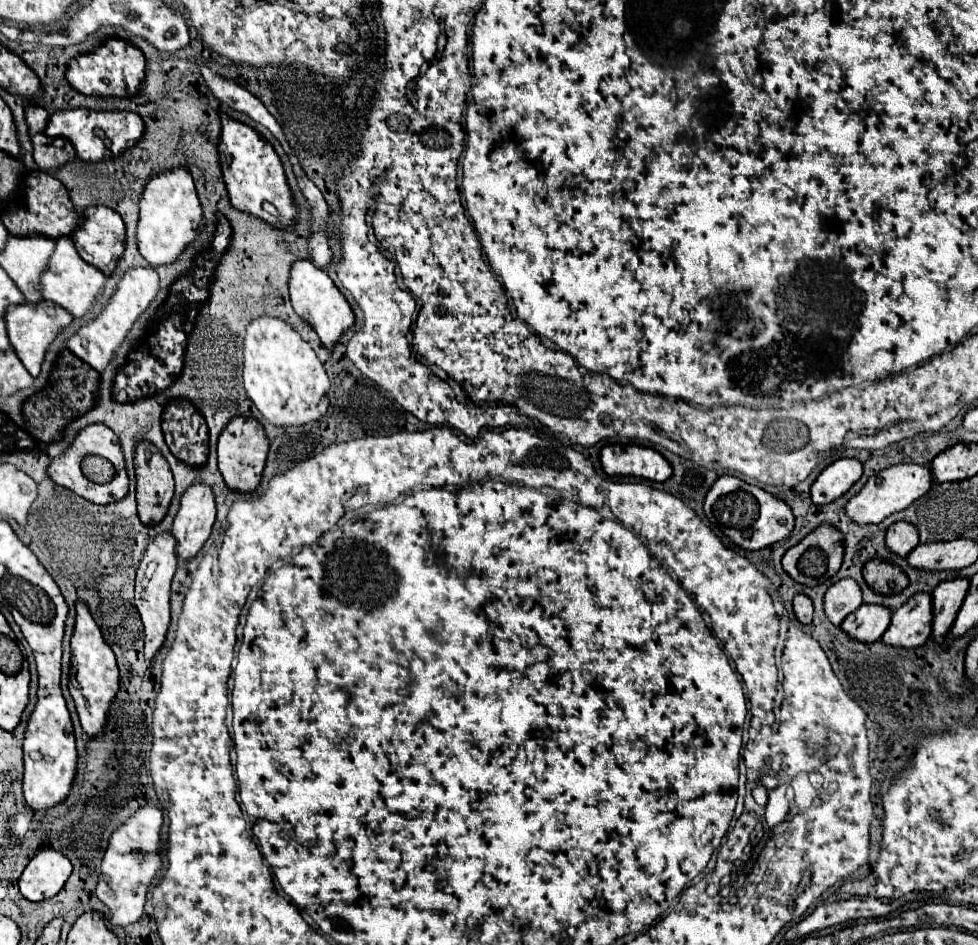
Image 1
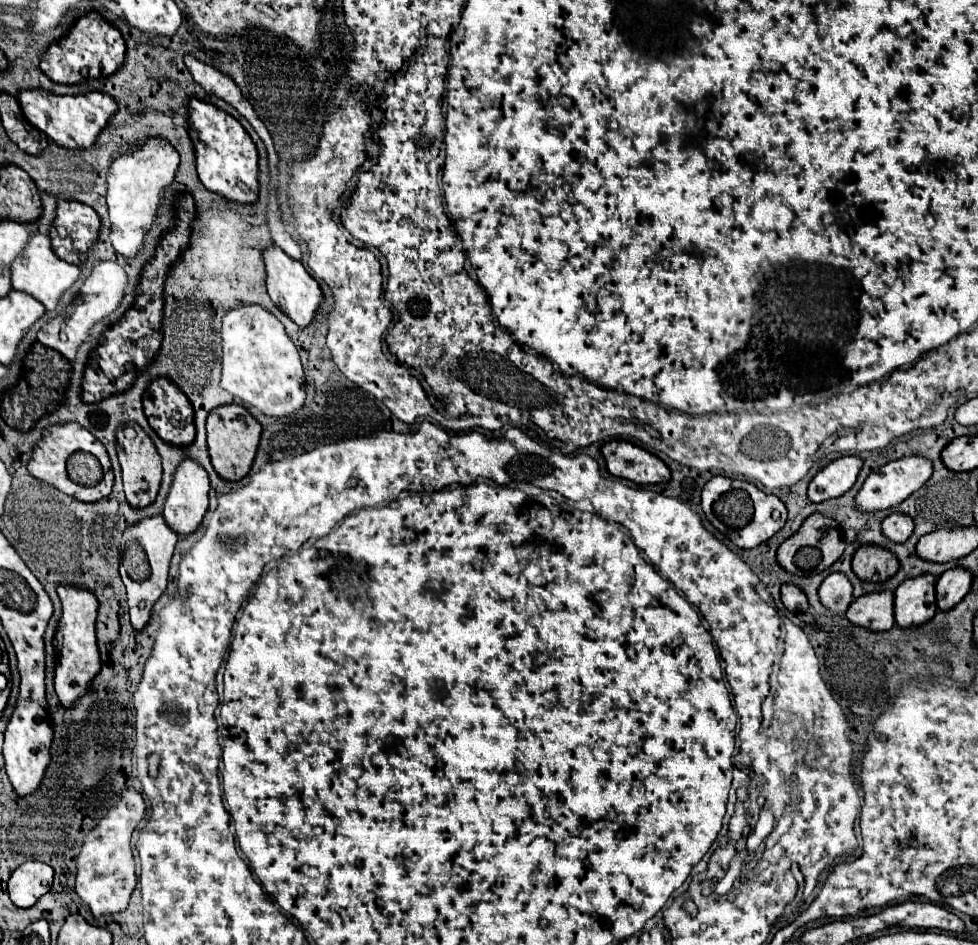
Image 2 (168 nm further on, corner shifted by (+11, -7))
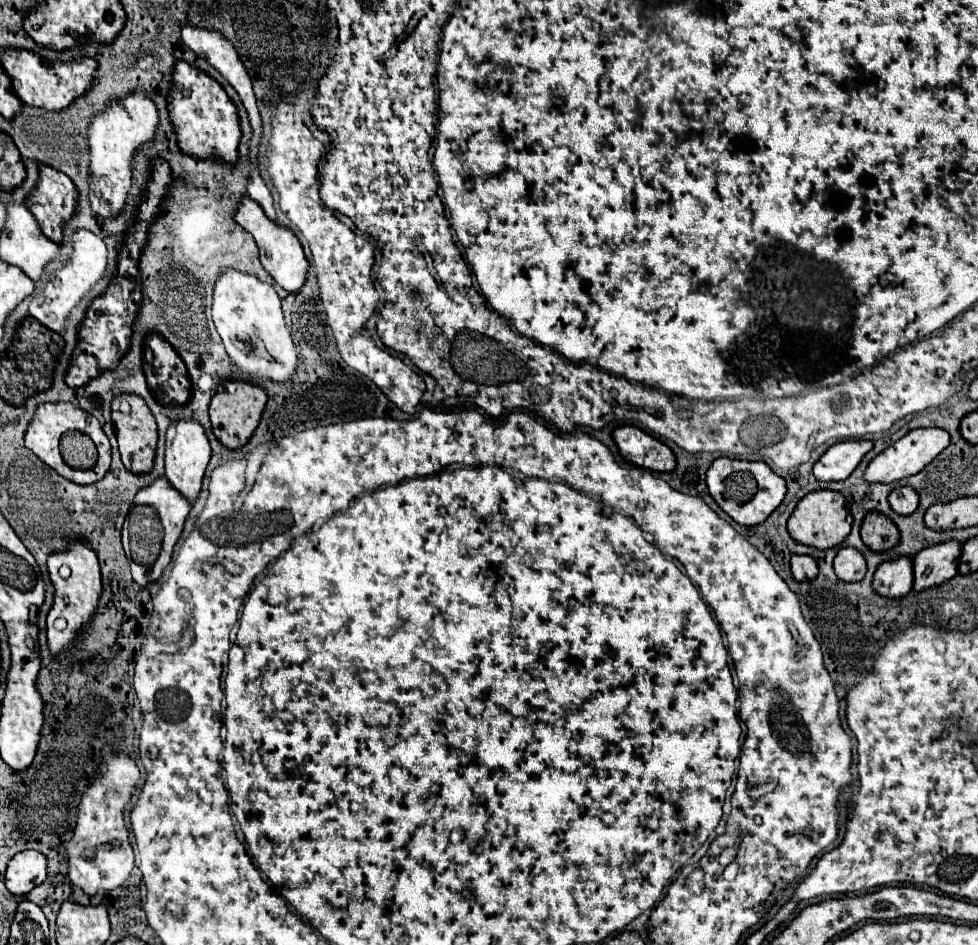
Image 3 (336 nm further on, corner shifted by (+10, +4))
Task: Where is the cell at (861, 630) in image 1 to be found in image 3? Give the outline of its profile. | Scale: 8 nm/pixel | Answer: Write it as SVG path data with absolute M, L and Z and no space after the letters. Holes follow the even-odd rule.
M895 557L883 561L873 579L875 591L885 597L903 597L913 589L913 559L911 557Z

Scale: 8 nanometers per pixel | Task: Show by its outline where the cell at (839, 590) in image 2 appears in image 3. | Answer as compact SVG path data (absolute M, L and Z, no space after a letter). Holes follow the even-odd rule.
M841 547L835 555L835 573L843 577L843 581L859 581L865 577L867 563L859 549L855 547Z

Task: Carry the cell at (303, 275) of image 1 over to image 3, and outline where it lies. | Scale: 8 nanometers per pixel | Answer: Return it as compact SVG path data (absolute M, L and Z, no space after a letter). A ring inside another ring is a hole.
M247 195L239 201L239 207L237 207L233 219L235 219L247 233L253 235L253 239L255 239L255 243L257 243L257 247L259 247L259 253L261 253L261 265L271 273L271 277L273 277L283 289L287 289L289 293L299 291L301 285L305 283L305 273L307 273L309 263L307 263L307 259L305 259L305 255L303 255L301 243L299 243L299 239L295 237L295 233L293 233L289 227L285 227L285 225L281 225L281 223L277 223L277 221L271 221L271 219L263 213L261 205L257 205L257 201L253 201L253 199L247 197Z

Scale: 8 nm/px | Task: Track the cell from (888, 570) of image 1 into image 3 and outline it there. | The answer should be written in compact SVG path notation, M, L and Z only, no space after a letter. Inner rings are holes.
M867 513L861 525L863 543L875 551L887 551L899 543L897 525L883 513Z

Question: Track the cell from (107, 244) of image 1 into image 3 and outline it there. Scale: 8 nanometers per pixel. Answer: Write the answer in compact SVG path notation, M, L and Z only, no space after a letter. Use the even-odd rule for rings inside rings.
M39 165L39 181L37 181L35 189L27 195L25 205L37 219L41 231L51 241L61 243L61 227L65 221L69 221L73 217L75 207L77 207L77 189L67 175L63 175L61 171L57 171L57 173L51 173L51 171L55 171L55 169L49 169L47 165Z

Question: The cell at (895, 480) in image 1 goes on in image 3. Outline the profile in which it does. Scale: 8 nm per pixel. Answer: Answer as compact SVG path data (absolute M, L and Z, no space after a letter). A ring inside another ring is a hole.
M925 427L925 429L913 429L893 445L889 445L885 451L881 451L867 467L865 479L869 483L893 483L901 481L909 475L919 473L927 463L931 463L945 447L949 445L949 433L939 427Z

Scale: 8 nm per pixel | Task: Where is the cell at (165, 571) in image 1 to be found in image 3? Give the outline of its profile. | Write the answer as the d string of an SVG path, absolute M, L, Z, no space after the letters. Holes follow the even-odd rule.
M159 477L151 485L139 489L139 493L135 495L133 507L129 511L129 517L127 517L129 519L129 539L131 539L131 559L135 561L135 563L131 563L131 573L133 573L135 583L139 583L141 587L147 587L149 583L155 583L161 577L163 569L171 561L173 547L181 535L189 509L191 509L191 501L185 499L183 495L175 493L175 489L167 481L167 477Z

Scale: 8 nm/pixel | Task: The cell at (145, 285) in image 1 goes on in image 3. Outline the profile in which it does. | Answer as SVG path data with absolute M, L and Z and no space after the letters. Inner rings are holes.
M77 229L73 233L73 251L71 251L67 263L61 269L53 271L49 275L49 281L47 281L45 289L37 297L31 299L29 315L33 315L37 321L41 321L51 331L61 333L65 329L65 321L67 321L71 309L103 277L105 265L107 265L107 247L105 247L105 243L95 233L91 233L87 229Z

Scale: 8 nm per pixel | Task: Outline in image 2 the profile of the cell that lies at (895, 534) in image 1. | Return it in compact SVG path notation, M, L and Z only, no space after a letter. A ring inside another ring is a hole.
M890 514L888 518L882 520L882 534L896 544L906 542L912 536L912 530L914 530L914 522L908 516Z

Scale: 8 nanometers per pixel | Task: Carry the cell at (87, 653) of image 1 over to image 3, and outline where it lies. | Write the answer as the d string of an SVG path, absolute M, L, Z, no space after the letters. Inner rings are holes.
M73 539L65 551L51 553L47 559L47 571L49 571L51 583L55 587L53 607L47 615L47 637L49 637L49 649L53 651L53 655L57 655L77 637L77 631L95 613L99 595L101 595L101 573L99 573L99 563L97 563L97 555L95 555L93 547L83 543L81 539L77 539L77 541ZM65 567L69 569L69 575L61 575L61 569L65 569Z

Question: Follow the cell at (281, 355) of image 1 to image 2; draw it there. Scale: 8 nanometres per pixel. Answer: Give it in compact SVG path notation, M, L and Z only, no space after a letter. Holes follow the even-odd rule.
M248 304L222 320L222 382L220 386L258 408L266 416L290 416L304 406L304 368L294 342L268 310Z

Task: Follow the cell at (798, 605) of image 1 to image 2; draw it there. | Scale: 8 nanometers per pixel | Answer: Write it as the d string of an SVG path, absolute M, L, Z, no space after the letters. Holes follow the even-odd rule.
M784 584L780 590L780 598L782 598L782 604L786 606L786 610L790 610L790 612L800 614L800 612L806 612L806 608L808 608L806 596L798 586Z

